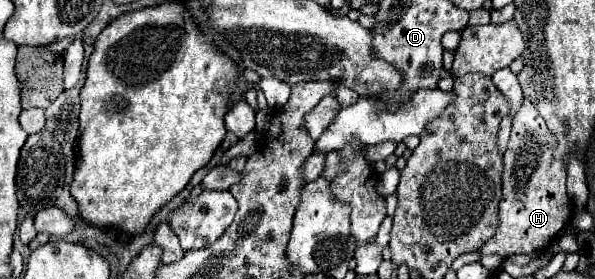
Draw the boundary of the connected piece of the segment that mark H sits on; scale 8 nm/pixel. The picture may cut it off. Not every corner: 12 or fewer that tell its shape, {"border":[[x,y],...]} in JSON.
{"border":[[535,101],[513,119],[499,225],[482,255],[531,255],[565,229],[567,171]]}

